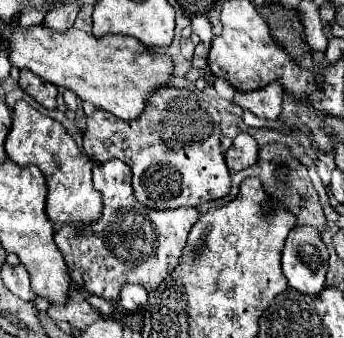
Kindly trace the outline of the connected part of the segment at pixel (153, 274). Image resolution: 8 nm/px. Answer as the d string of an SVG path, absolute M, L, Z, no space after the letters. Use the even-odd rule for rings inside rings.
M108 161L104 165L94 165L94 187L102 193L102 217L84 227L84 231L76 231L76 225L60 225L54 231L54 243L66 259L72 281L78 289L100 295L104 299L118 301L118 291L124 283L140 283L146 291L154 291L180 263L182 249L188 239L188 229L198 221L200 213L194 207L180 207L172 211L154 211L144 209L134 197L132 187L128 185L128 167L120 165L120 161Z

